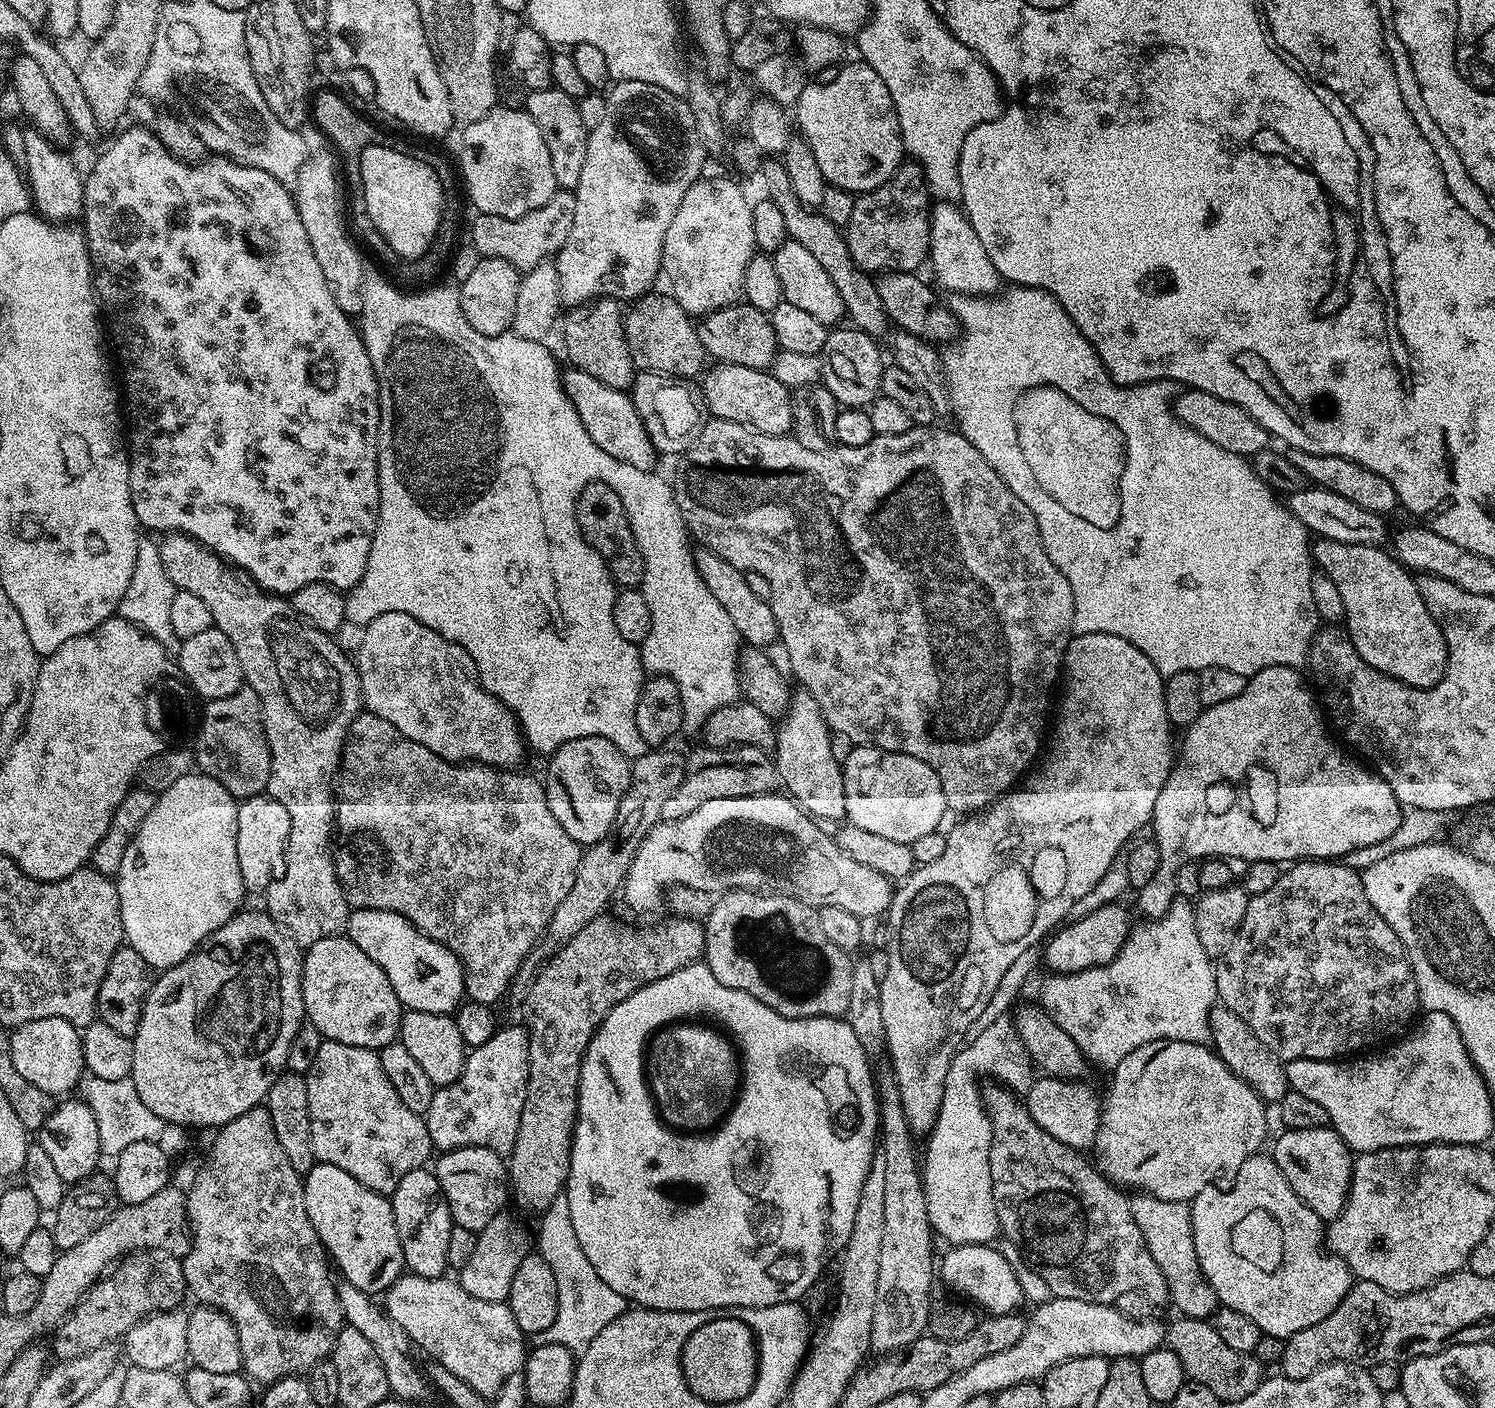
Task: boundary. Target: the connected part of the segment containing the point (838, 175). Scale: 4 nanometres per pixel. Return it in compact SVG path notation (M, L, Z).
M863 62L845 63L835 73L829 84L805 83L801 96L794 105L796 124L800 127L799 139L808 143L818 162L818 170L824 175L825 185L841 188L843 192L859 194L869 192L892 177L905 159L904 143L900 137L898 114L894 110L894 98L886 90L886 82L874 74L869 64Z

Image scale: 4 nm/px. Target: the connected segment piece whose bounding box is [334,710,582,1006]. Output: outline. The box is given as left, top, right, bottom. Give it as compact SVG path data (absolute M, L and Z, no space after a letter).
M364 710L354 718L350 726L348 741L344 743L344 751L340 753L340 771L334 785L336 876L344 887L344 897L348 899L349 909L390 910L394 914L402 914L422 934L434 938L434 942L446 946L460 959L460 964L464 967L464 991L467 999L493 1006L499 1005L499 1000L509 995L516 972L545 935L554 910L558 910L562 898L566 898L570 886L574 886L582 851L581 845L576 844L574 838L570 838L570 834L562 830L562 826L558 826L558 818L550 814L543 783L537 777L535 780L520 771L493 768L490 764L443 760L438 754L434 754L434 750L426 750L426 746L406 738L406 734L386 722L386 718L378 718L374 713Z

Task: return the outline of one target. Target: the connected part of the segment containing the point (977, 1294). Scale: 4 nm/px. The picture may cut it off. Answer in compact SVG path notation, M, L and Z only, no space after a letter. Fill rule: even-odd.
M958 1244L947 1249L944 1261L939 1261L938 1276L948 1288L953 1288L965 1301L971 1302L985 1313L1001 1316L1016 1312L1019 1304L1025 1303L1024 1291L1014 1274L1014 1266L1006 1262L1003 1251L992 1244ZM973 1300L973 1301L972 1301Z

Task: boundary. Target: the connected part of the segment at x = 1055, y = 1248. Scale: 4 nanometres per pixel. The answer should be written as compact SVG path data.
M984 1082L980 1097L992 1123L990 1182L1000 1231L1005 1237L1008 1235L1007 1243L1015 1244L1042 1282L1050 1286L1053 1297L1115 1305L1121 1294L1138 1290L1147 1294L1153 1305L1167 1305L1166 1278L1158 1262L1150 1258L1150 1250L1146 1250L1142 1230L1138 1230L1138 1222L1130 1214L1129 1197L1089 1157L1089 1161L1084 1157L1087 1155L1058 1142L1054 1134L1046 1134L1034 1122L1027 1103L1011 1088L999 1082Z

